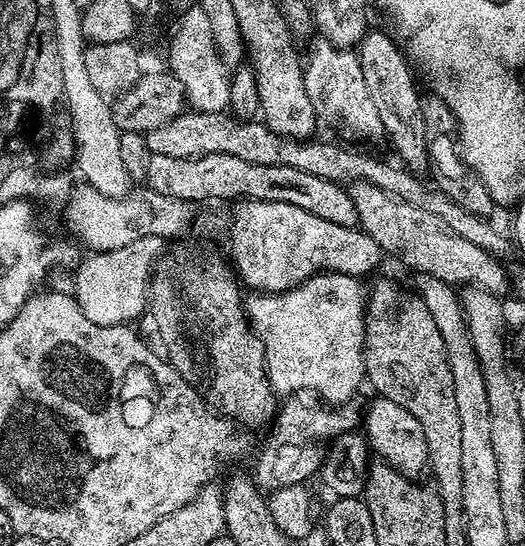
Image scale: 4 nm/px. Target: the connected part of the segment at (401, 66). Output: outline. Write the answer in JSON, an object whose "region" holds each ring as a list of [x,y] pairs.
{"region":[[[372,29],[359,43],[357,53],[361,72],[365,72],[365,85],[373,95],[373,104],[381,116],[386,141],[391,141],[396,156],[400,158],[396,159],[405,164],[412,174],[423,176],[426,170],[428,173],[429,159],[425,140],[425,116],[421,112],[421,90],[415,87],[416,75],[413,73],[412,63],[401,49],[400,43],[388,34]]]}

